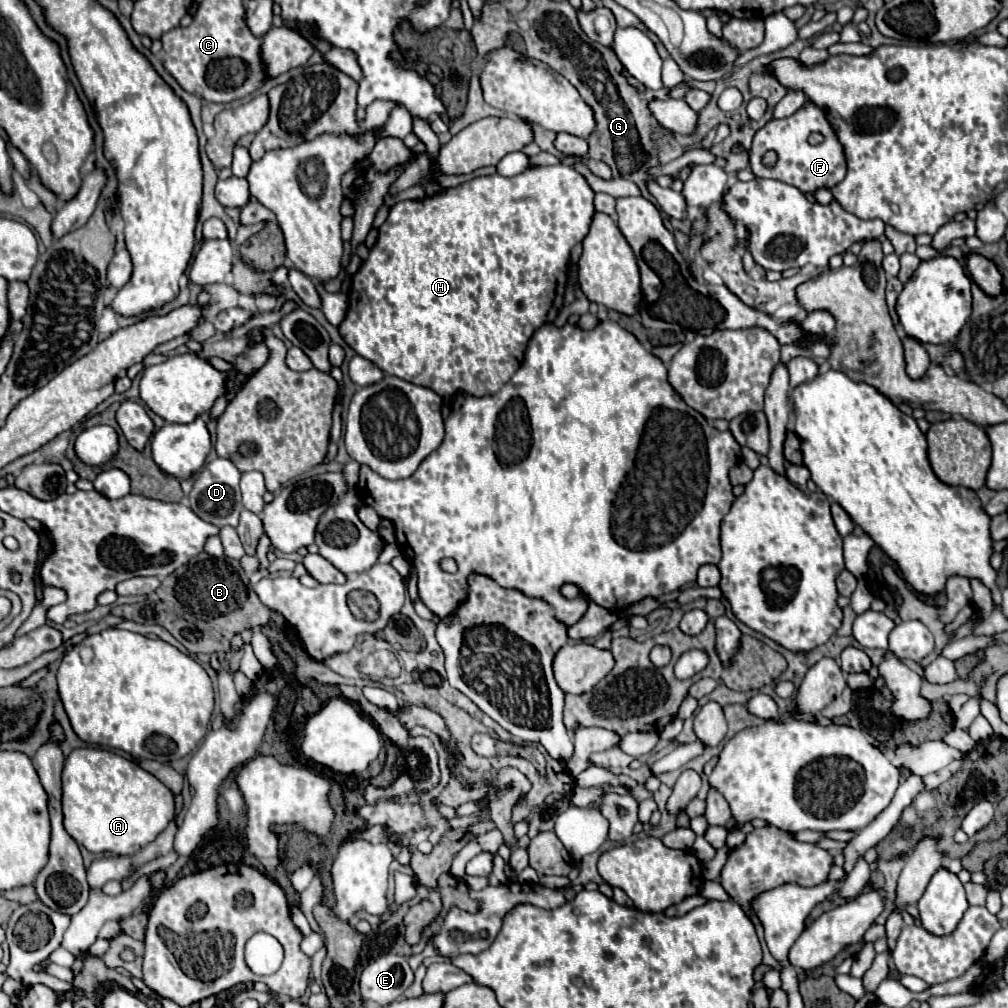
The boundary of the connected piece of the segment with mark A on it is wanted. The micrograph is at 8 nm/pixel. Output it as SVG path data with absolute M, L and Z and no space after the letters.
M76 748L64 762L62 812L66 832L92 854L130 856L168 826L174 816L174 794L124 756L100 748Z

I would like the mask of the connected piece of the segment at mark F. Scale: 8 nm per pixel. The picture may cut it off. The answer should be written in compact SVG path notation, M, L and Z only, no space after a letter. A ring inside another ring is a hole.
M806 100L806 104L796 110L792 116L782 120L770 120L762 130L756 132L750 166L758 178L774 178L786 184L792 184L804 192L814 192L816 188L834 188L846 176L846 154L842 152L842 144L838 144L838 136L834 136L834 128L826 120L826 112L818 108L818 104ZM810 132L824 134L824 142L820 146L810 146ZM766 152L776 152L776 164L764 166L762 158Z

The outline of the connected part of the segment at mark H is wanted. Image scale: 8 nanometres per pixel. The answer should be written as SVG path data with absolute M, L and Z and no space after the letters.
M556 164L556 166L530 166L522 174L506 178L500 174L480 176L470 182L464 182L456 188L448 188L444 194L424 198L422 202L396 202L390 208L386 222L378 230L378 242L370 250L368 260L362 262L358 274L352 278L352 288L348 296L348 314L340 324L340 334L348 346L356 350L356 354L372 360L378 368L386 374L398 376L406 382L426 386L434 390L438 396L450 396L454 392L466 392L472 396L490 396L496 394L520 368L526 344L536 328L546 322L554 322L558 312L562 310L564 288L568 282L568 264L570 264L570 250L586 238L590 230L590 220L594 218L594 190L590 188L588 180L570 166Z

